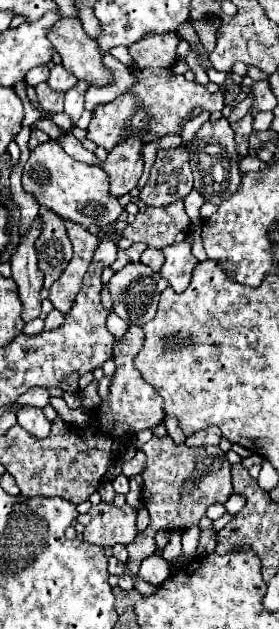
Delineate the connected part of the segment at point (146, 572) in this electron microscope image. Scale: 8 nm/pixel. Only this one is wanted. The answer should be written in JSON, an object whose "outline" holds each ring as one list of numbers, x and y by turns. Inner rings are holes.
{"outline":[[152,554,152,556,142,560,138,576,142,580,158,586,158,584,162,584,170,576,170,564,160,554]]}

